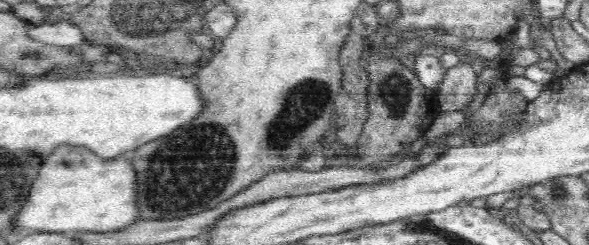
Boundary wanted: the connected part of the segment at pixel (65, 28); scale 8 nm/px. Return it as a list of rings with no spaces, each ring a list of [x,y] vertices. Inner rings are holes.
[[[62,17],[54,24],[50,22],[30,24],[27,36],[32,40],[57,47],[80,45],[85,39],[77,23]]]

